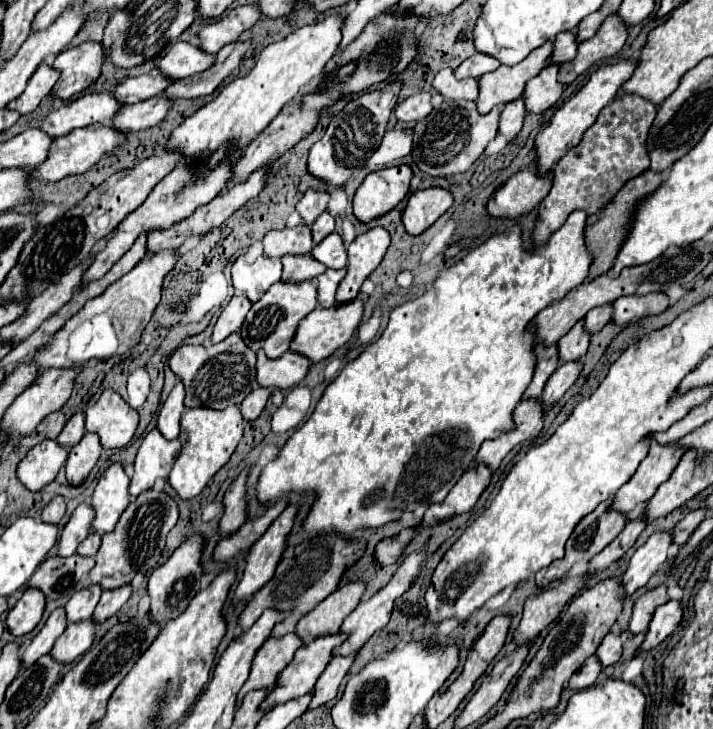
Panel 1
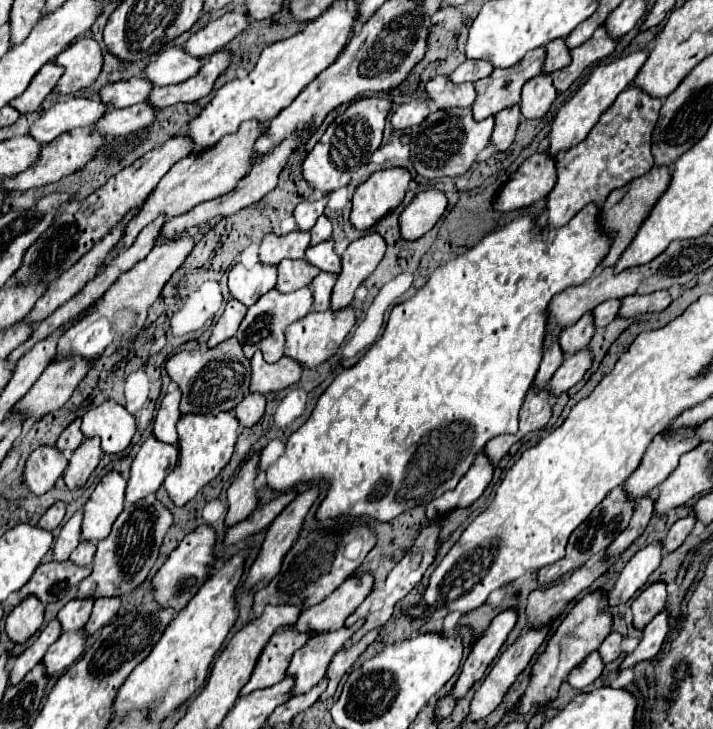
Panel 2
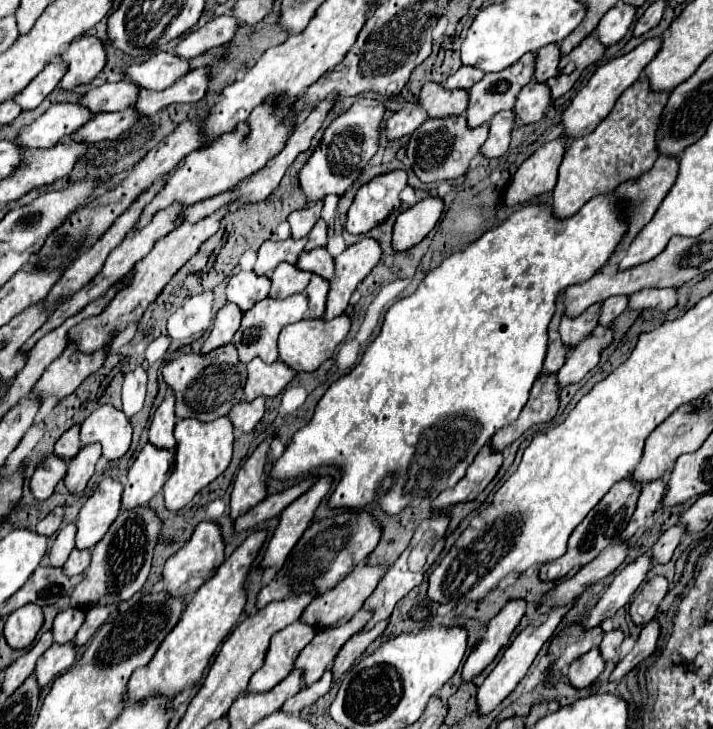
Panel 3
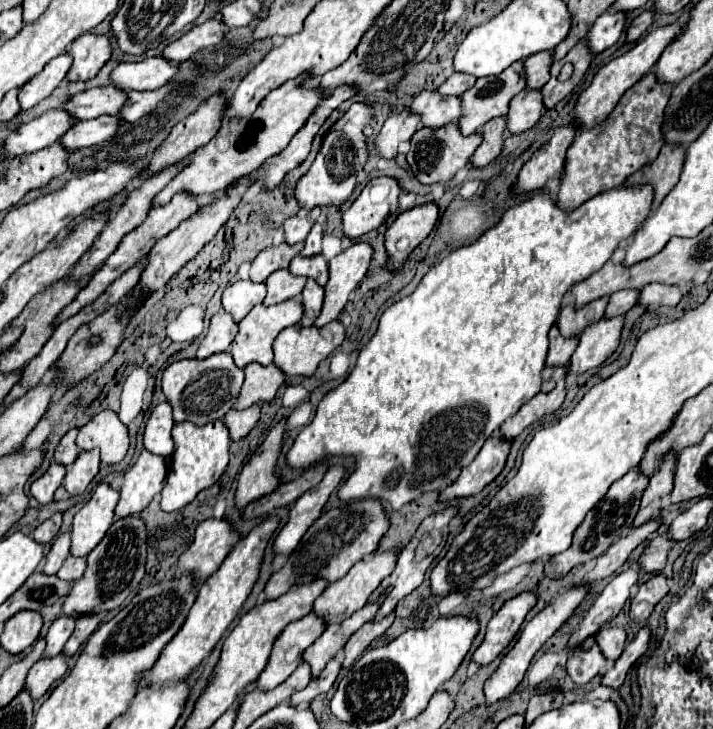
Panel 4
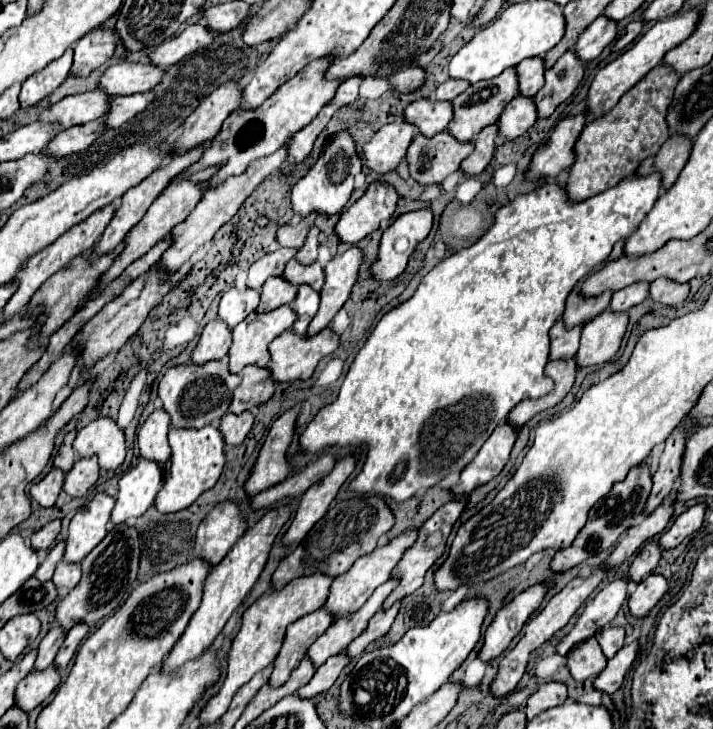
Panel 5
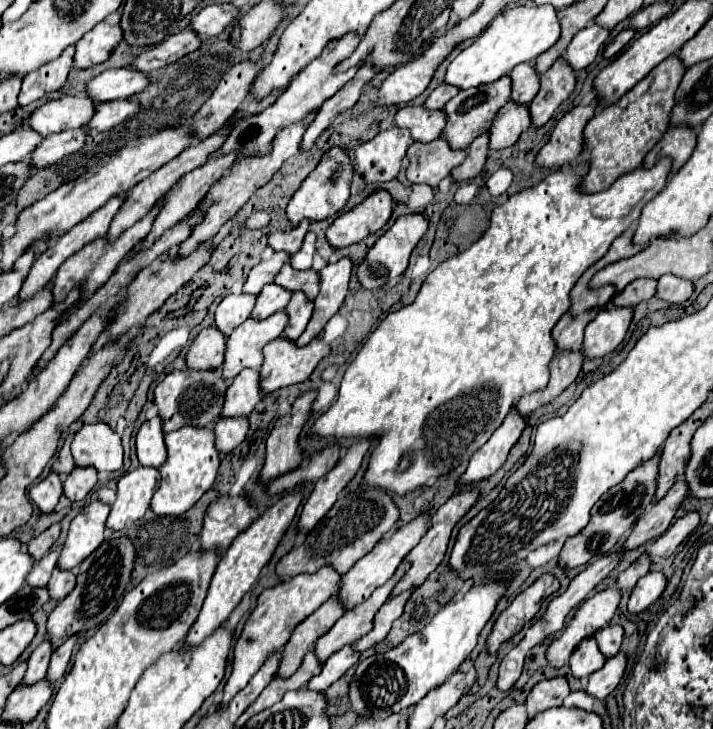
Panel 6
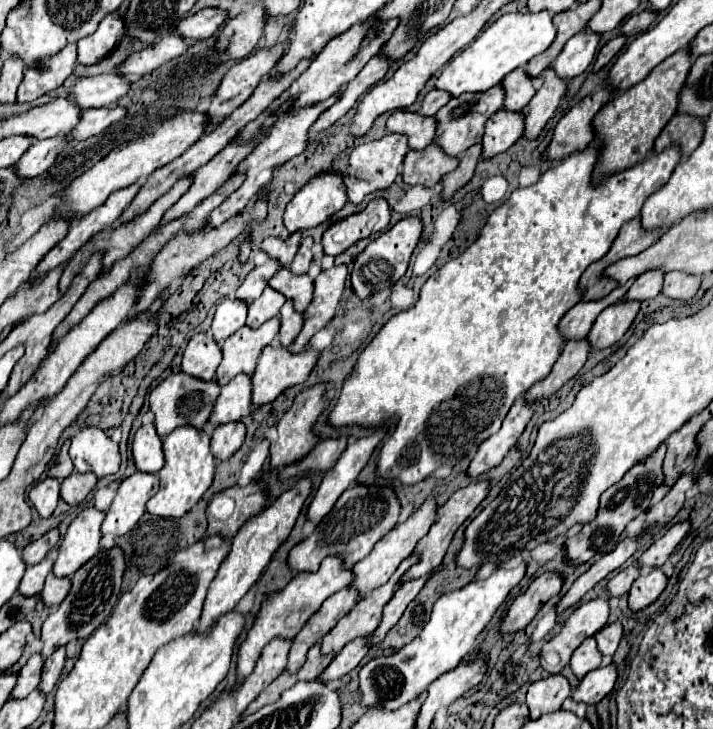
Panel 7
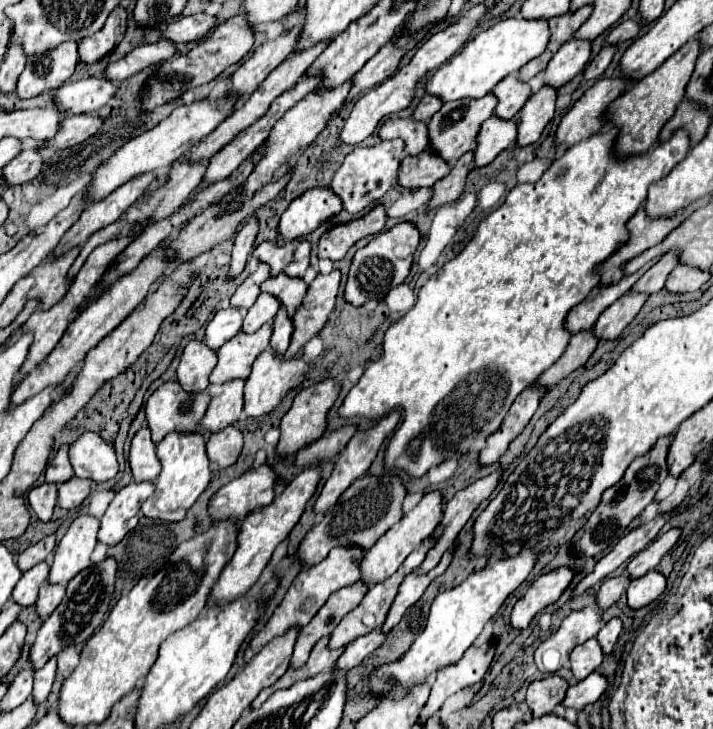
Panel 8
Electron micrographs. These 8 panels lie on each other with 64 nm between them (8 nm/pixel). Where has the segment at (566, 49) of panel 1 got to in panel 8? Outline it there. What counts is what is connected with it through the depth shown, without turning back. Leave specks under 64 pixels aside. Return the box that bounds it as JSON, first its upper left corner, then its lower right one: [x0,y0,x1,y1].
[492,74,532,118]

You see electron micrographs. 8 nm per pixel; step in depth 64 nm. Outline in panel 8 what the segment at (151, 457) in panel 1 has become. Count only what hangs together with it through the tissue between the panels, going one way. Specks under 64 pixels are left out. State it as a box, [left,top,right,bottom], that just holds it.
[98,482,154,544]

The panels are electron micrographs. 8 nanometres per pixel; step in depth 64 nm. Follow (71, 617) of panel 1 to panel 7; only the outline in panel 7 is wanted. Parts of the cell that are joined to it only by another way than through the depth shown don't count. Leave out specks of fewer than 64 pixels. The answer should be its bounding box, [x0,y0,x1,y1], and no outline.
[12,652,44,698]

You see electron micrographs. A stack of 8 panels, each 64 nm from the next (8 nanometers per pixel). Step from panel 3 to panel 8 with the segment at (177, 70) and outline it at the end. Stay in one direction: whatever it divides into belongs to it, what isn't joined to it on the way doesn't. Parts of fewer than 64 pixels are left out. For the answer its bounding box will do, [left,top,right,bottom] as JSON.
[54,76,118,114]

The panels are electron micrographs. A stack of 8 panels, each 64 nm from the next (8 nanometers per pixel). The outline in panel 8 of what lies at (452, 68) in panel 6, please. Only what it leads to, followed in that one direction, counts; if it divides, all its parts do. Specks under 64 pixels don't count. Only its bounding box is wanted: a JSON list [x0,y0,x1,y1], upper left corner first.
[426,16,550,102]

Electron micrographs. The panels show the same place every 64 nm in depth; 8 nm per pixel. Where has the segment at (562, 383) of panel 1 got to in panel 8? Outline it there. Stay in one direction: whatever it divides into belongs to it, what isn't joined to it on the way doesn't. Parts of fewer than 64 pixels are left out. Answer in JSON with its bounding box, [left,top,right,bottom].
[594,290,648,340]

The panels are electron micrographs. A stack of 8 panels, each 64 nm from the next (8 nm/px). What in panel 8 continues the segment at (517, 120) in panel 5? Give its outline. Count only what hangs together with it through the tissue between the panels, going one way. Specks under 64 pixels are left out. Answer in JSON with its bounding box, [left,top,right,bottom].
[476,118,518,166]

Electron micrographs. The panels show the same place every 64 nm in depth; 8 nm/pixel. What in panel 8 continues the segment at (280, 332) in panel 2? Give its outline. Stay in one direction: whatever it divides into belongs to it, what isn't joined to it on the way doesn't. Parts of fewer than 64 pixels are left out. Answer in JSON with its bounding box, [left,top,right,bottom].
[210,322,272,384]

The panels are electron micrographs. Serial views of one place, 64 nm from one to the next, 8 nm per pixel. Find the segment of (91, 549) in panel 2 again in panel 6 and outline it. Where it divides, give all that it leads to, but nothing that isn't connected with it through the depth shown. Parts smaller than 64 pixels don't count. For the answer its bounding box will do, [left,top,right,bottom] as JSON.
[48,568,76,600]

